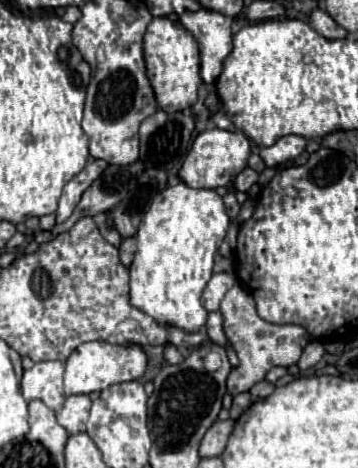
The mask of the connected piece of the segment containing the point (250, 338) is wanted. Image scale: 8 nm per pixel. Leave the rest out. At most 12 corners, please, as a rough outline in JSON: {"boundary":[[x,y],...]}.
{"boundary":[[236,283],[220,313],[240,359],[228,393],[248,391],[276,365],[298,363],[310,341],[300,325],[260,319]]}

